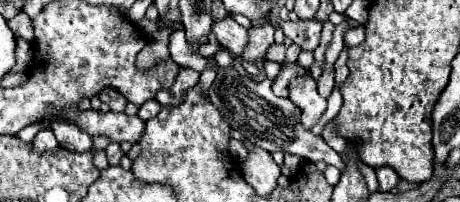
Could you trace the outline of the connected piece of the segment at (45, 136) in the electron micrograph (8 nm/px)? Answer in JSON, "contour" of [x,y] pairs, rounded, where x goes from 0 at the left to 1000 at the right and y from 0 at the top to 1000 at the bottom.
{"contour":[[[96,639],[96,649],[87,649],[83,668],[78,668],[78,688],[74,688],[74,728],[91,757],[91,748],[109,748],[109,738],[122,738],[126,728],[126,698],[122,698],[122,678],[117,678],[117,658],[104,639]]]}

